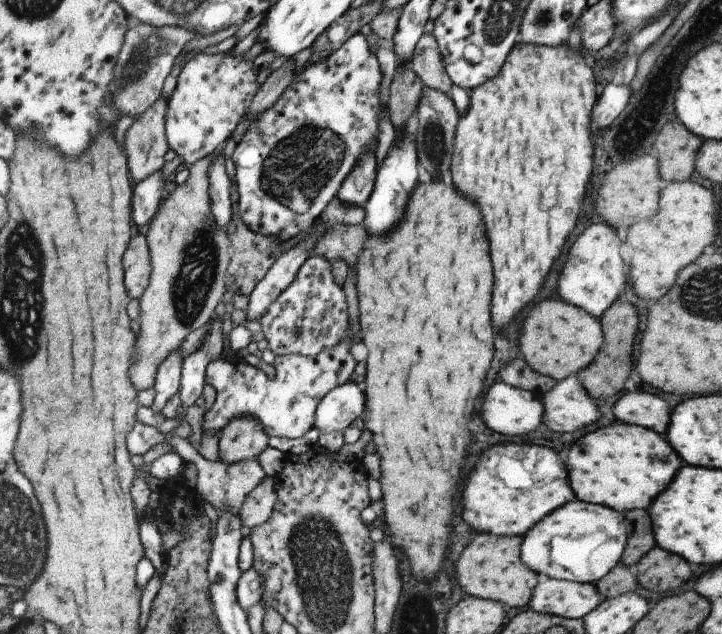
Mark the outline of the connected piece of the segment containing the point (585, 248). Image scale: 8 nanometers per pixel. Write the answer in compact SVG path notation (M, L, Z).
M606 223L592 224L573 242L563 274L559 278L559 294L563 300L587 308L593 317L599 320L606 315L611 306L619 300L619 290L625 282L625 268L619 258L619 230Z

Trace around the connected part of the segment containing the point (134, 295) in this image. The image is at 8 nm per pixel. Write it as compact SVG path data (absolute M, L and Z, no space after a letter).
M141 230L141 232L143 232L143 234L137 234L137 236L131 240L131 248L127 250L127 256L125 256L124 262L124 268L127 268L125 278L127 278L126 286L127 290L130 292L130 299L138 300L140 300L147 291L151 281L151 272L153 271L148 240L144 230Z

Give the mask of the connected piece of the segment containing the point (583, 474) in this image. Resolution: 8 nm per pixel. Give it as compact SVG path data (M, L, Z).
M618 420L605 428L589 432L573 443L566 462L570 470L571 488L575 490L578 500L607 506L623 514L635 509L646 509L649 502L661 494L665 486L669 486L675 472L683 465L681 458L661 434Z

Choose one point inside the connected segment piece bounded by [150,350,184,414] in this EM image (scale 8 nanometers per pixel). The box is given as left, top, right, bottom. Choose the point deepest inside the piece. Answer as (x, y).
(168, 380)

